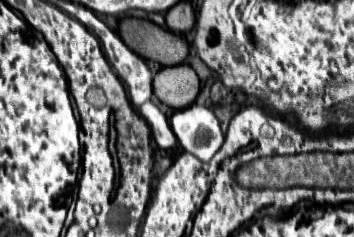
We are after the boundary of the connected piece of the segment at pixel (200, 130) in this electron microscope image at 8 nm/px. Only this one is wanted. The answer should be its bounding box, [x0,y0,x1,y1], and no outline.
[170,104,224,162]

